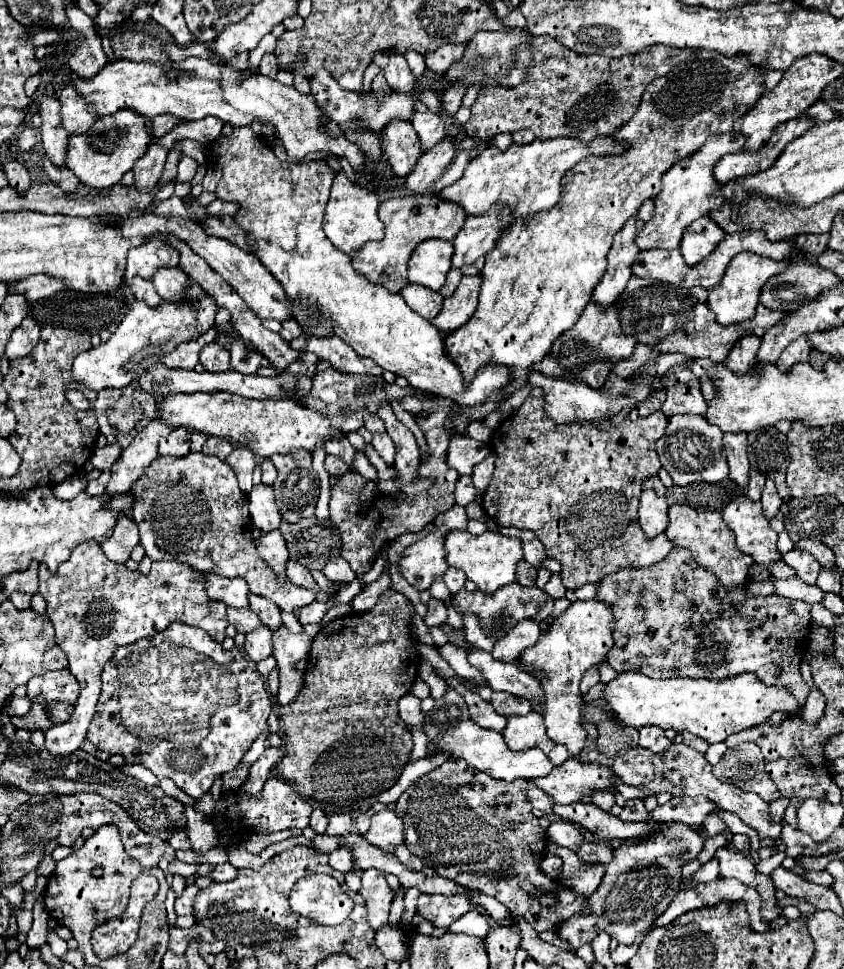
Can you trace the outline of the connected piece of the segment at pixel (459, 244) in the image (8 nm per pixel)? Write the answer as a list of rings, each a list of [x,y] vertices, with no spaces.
[[[492,207],[488,213],[480,217],[470,217],[466,219],[464,227],[458,231],[454,237],[454,257],[452,257],[452,267],[462,267],[470,265],[476,259],[484,257],[488,253],[500,231],[510,225],[510,211],[504,207]]]

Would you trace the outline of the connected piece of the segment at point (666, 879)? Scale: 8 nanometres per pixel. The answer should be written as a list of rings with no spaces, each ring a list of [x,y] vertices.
[[[668,823],[660,833],[642,841],[622,841],[606,865],[600,887],[590,895],[590,915],[584,913],[582,917],[570,917],[570,921],[558,927],[558,935],[570,941],[572,951],[590,943],[600,931],[606,931],[622,945],[632,945],[638,935],[654,925],[678,895],[682,867],[698,857],[702,845],[704,839],[684,823]]]

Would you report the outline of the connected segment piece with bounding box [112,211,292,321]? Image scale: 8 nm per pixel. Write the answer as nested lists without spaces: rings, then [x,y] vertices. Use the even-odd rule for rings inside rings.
[[[146,213],[140,219],[130,219],[130,217],[112,217],[114,223],[118,223],[122,227],[122,235],[124,237],[152,237],[152,233],[170,233],[178,239],[182,239],[194,253],[198,253],[216,273],[220,273],[224,277],[224,281],[228,281],[234,291],[246,301],[246,305],[250,309],[254,309],[254,313],[258,313],[260,319],[276,319],[276,321],[286,321],[292,319],[290,313],[290,299],[286,297],[282,285],[278,285],[278,281],[270,275],[270,271],[264,269],[264,265],[258,261],[258,257],[254,257],[252,253],[242,251],[238,245],[220,239],[220,237],[212,237],[208,235],[200,223],[192,221],[192,219],[182,219],[182,217],[158,217],[154,213]]]

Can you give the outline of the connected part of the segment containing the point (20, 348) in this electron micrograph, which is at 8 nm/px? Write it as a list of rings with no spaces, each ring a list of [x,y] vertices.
[[[26,317],[22,321],[22,325],[14,329],[14,333],[12,333],[12,337],[10,337],[8,345],[6,345],[8,361],[30,355],[30,351],[38,343],[38,339],[40,339],[40,327],[34,323],[32,317]]]

